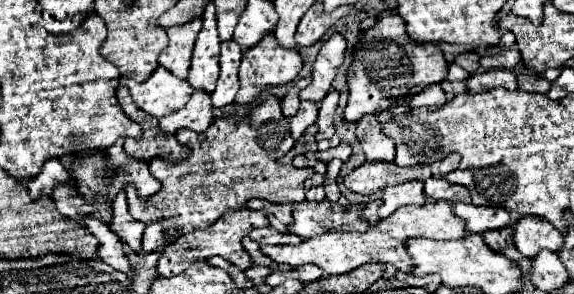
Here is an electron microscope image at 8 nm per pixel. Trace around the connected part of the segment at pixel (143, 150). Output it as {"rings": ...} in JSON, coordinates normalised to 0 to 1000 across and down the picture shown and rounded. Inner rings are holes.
{"rings":[[[204,289],[204,344],[211,350],[221,398],[235,405],[249,439],[246,473],[218,473],[218,520],[221,527],[228,527],[235,541],[253,541],[253,548],[260,548],[263,534],[274,534],[274,527],[291,534],[291,548],[312,548],[329,527],[326,493],[315,493],[305,473],[305,459],[284,452],[277,439],[274,398],[263,398],[263,391],[249,384],[246,371],[239,371],[221,296]]]}

